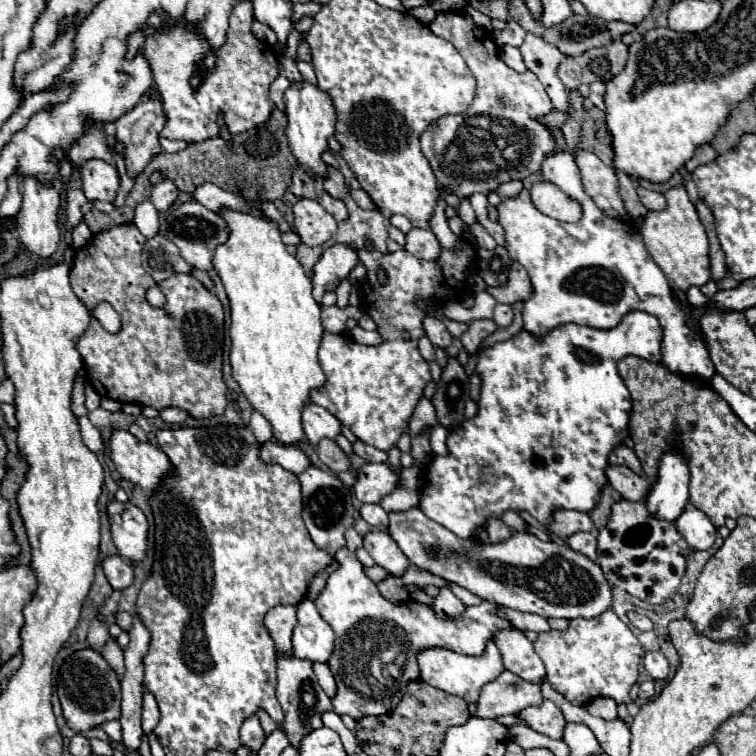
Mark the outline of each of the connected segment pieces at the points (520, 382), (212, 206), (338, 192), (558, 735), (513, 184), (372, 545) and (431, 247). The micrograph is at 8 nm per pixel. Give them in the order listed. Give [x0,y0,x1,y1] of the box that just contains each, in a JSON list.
[[420,311,662,539],[192,183,258,215],[322,167,346,199],[520,701,564,739],[496,179,520,199],[364,531,408,575],[404,227,440,259]]

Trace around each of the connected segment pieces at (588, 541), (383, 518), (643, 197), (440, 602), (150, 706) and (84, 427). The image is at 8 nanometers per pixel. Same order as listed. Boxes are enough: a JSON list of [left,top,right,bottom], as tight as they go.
[[566,531,596,561],[360,503,388,527],[638,187,666,211],[432,591,466,619],[142,690,160,735],[78,417,104,453]]

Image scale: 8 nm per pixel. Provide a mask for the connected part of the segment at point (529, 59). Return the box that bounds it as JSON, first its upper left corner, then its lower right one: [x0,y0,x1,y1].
[520,35,568,111]

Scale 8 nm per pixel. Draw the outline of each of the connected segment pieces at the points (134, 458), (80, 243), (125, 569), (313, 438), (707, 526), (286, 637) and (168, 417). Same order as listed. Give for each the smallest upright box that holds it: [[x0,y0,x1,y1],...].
[[110,429,172,491],[72,221,92,249],[102,557,132,589],[302,403,340,443],[676,505,716,551],[264,605,296,653],[160,407,188,423]]

